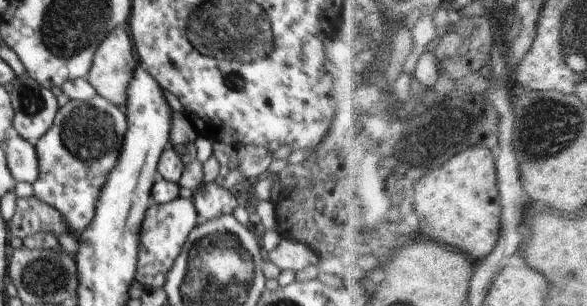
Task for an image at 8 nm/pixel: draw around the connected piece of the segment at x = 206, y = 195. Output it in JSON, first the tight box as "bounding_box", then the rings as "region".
{"bounding_box":[192,183,237,222],"region":[[[204,183],[194,191],[192,200],[197,208],[199,222],[207,222],[225,214],[233,214],[237,208],[237,200],[229,188],[220,184]]]}

